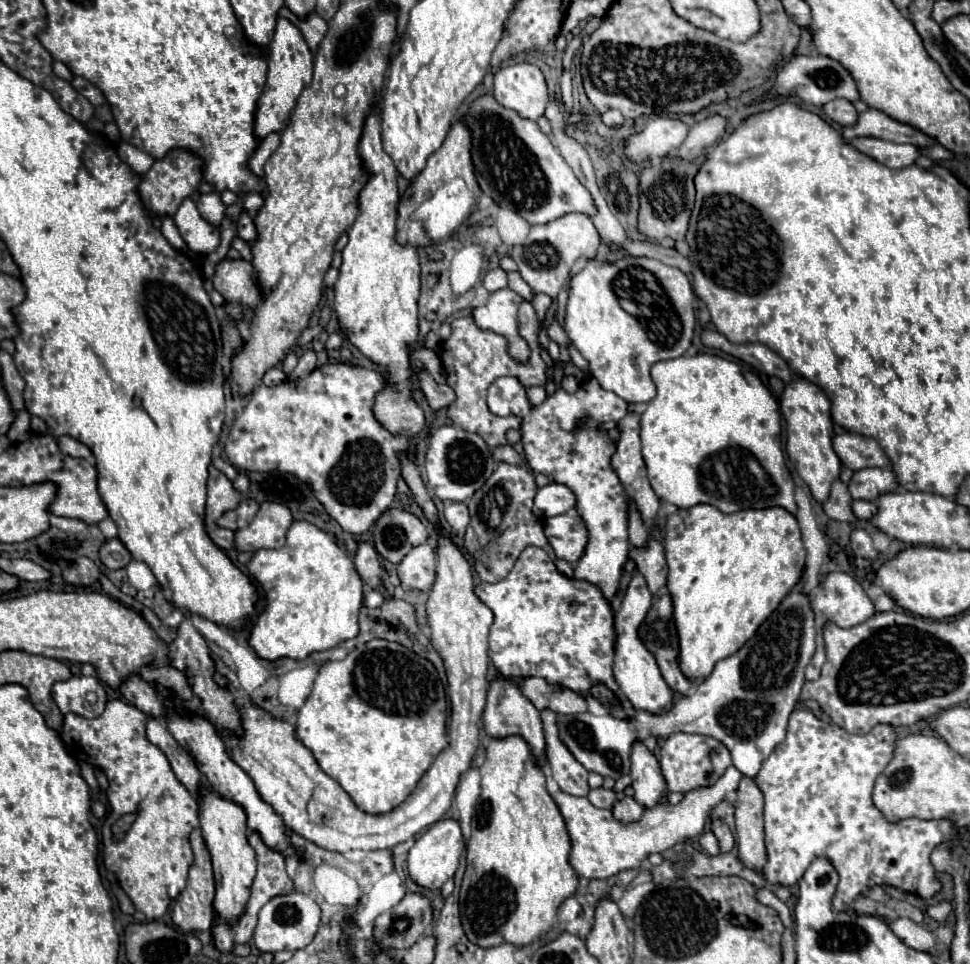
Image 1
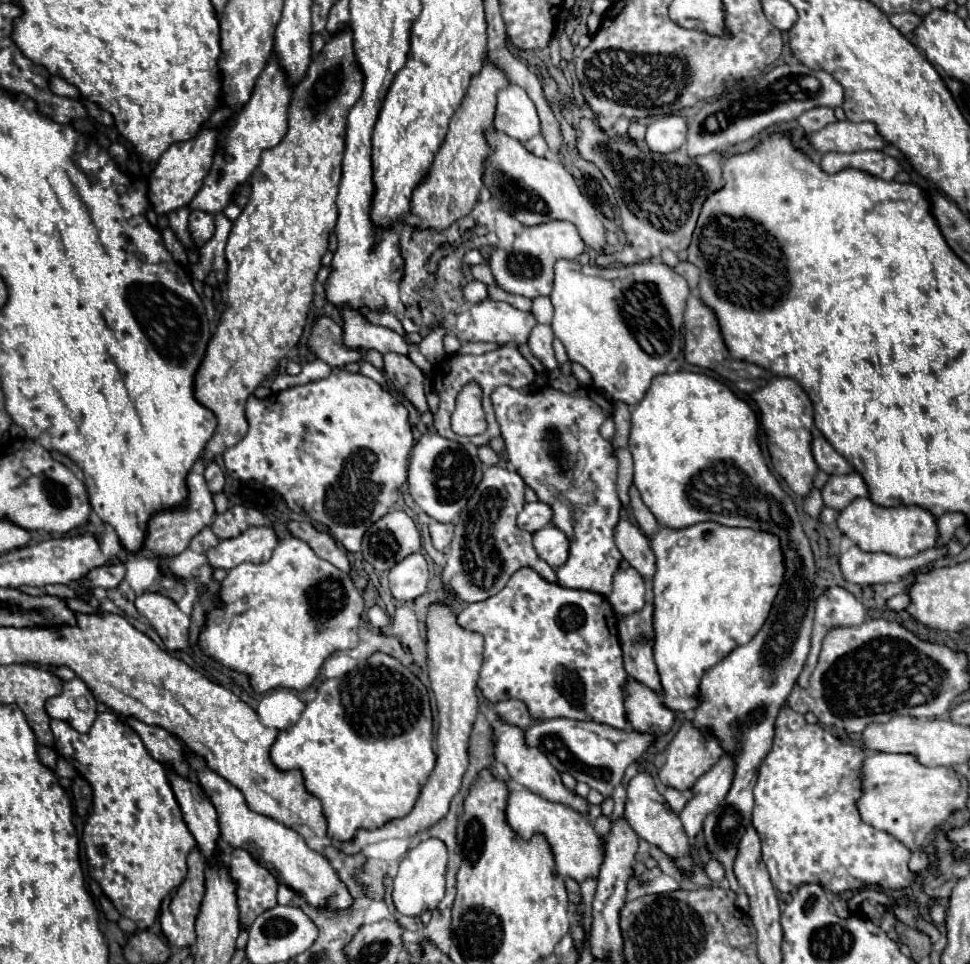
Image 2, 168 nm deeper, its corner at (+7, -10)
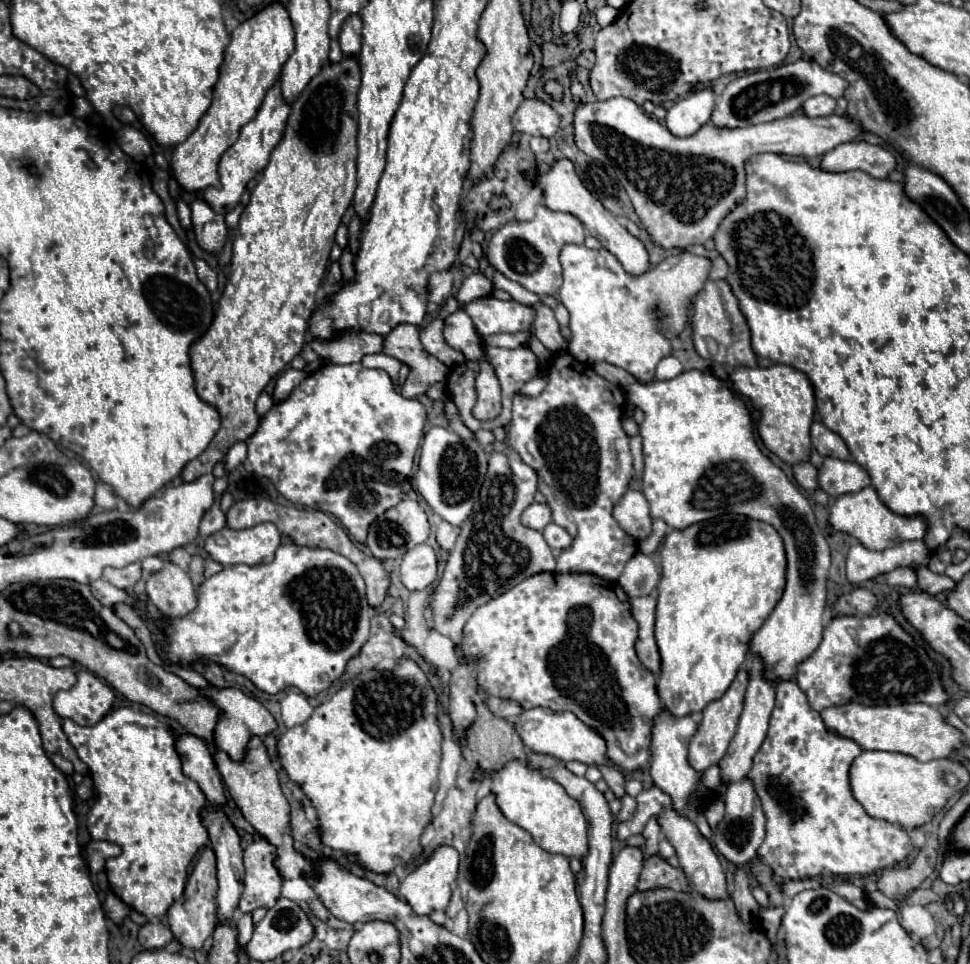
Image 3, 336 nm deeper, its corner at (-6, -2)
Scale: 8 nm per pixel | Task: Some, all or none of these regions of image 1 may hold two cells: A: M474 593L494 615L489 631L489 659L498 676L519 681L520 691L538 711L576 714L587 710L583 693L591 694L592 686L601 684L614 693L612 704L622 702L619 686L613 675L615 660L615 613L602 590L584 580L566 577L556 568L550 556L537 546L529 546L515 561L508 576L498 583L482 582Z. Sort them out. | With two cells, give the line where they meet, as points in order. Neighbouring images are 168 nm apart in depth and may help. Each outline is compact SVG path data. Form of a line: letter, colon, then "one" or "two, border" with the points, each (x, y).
A: two, border (519, 681), (523, 677), (539, 676), (543, 677), (550, 684), (558, 684), (581, 694)

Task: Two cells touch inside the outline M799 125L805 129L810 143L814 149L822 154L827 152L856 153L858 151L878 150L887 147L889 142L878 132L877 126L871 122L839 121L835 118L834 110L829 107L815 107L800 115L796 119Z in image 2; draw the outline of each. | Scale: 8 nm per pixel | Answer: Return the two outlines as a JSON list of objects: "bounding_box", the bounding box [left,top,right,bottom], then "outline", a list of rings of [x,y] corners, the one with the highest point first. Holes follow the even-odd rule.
[{"bounding_box":[796,107,838,134],"outline":[[[815,107],[815,109],[806,111],[803,115],[800,115],[796,120],[805,129],[807,134],[820,131],[823,127],[838,121],[835,118],[834,110],[829,107]]]},{"bounding_box":[808,121,889,154],"outline":[[[836,121],[820,131],[808,134],[814,149],[822,154],[827,152],[856,153],[887,147],[889,142],[871,122]]]}]

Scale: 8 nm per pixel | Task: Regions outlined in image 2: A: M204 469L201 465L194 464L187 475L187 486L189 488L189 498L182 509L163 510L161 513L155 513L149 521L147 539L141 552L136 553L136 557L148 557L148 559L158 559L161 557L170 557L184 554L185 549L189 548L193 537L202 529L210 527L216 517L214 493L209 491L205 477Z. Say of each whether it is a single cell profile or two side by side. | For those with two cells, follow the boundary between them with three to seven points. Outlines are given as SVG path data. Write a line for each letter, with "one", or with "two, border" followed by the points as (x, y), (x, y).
A: one

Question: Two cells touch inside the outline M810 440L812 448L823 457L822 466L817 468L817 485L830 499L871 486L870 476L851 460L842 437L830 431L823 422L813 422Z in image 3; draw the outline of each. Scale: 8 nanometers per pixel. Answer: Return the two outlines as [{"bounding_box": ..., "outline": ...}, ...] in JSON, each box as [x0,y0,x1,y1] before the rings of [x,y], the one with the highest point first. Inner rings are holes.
[{"bounding_box":[810,422,851,460],"outline":[[[813,422],[810,428],[810,440],[812,448],[816,449],[820,456],[834,457],[842,460],[851,460],[850,452],[842,437],[830,431],[823,422]]]},{"bounding_box":[817,457,871,499],"outline":[[[824,457],[822,466],[817,468],[817,485],[833,499],[871,486],[871,481],[868,473],[853,460]]]}]

